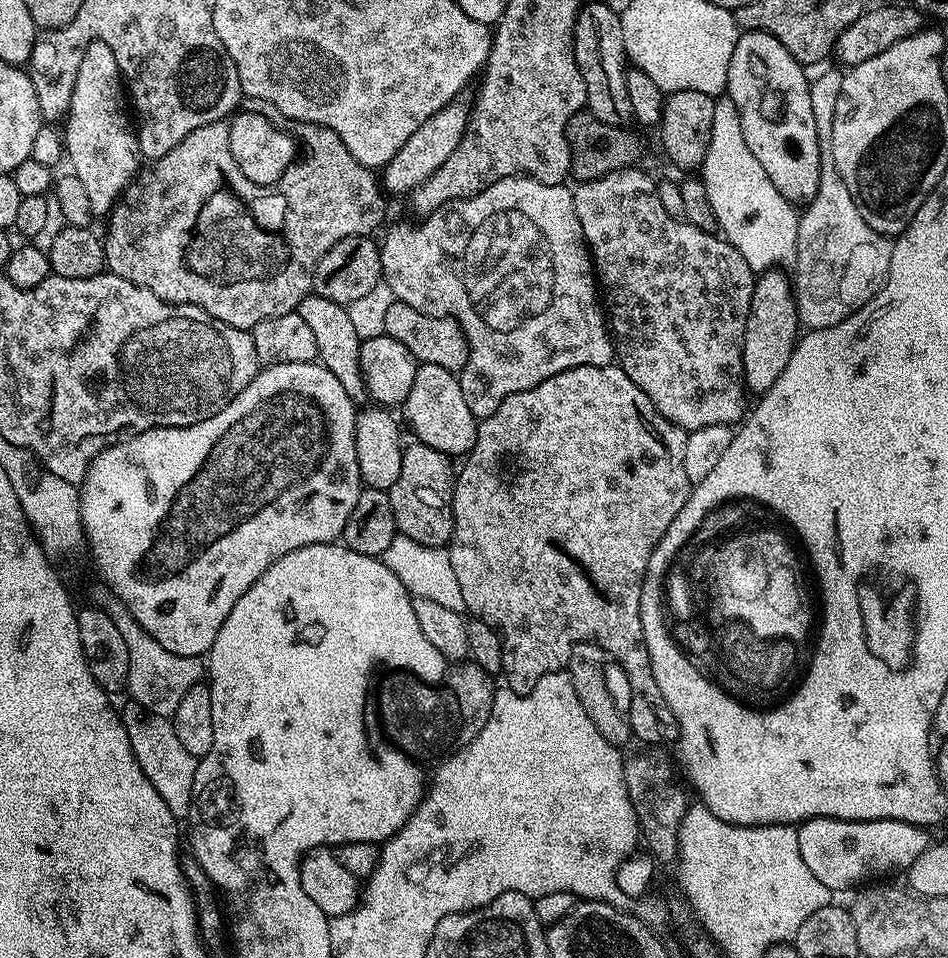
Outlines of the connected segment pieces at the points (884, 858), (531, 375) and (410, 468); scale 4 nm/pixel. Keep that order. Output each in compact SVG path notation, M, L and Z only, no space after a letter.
M825 818L822 820L805 820L803 824L799 825L798 831L800 833L800 849L802 850L802 862L806 862L806 866L810 866L810 874L814 874L818 878L818 882L822 882L824 885L826 885L826 887L828 887L829 893L832 893L832 894L836 894L836 892L842 891L843 888L852 888L855 886L855 884L861 883L860 885L863 885L865 882L868 882L868 881L863 882L863 880L868 880L871 878L871 876L884 876L887 874L887 872L898 871L899 868L900 868L900 871L907 870L907 868L909 868L909 866L912 865L912 861L917 860L920 854L928 848L928 845L930 843L930 837L928 837L927 834L924 833L927 831L925 831L923 827L914 826L910 822L902 822L901 820L834 820L831 818Z
M533 176L502 178L486 190L468 196L465 200L452 200L443 208L427 213L421 220L424 220L421 224L396 224L385 234L384 240L379 241L384 271L382 280L390 286L393 297L406 302L406 306L414 306L414 310L422 310L422 314L431 316L453 316L462 326L468 343L468 361L458 375L462 394L466 397L466 406L470 406L470 414L474 414L477 418L494 414L494 410L498 410L498 406L502 406L502 402L510 398L510 394L530 390L538 386L538 382L568 368L606 366L613 363L614 341L606 323L605 313L602 311L592 254L584 242L582 226L578 222L578 210L574 210L572 188L567 183L543 184Z
M419 442L407 445L402 454L402 470L398 482L388 489L390 506L394 506L397 533L422 542L431 548L445 547L452 538L453 461L446 454Z

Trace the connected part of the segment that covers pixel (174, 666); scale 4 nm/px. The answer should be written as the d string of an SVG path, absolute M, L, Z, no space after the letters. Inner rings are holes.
M109 599L109 604L106 604L108 617L114 622L114 626L118 626L118 630L122 634L122 638L126 641L126 654L130 654L130 674L128 675L128 686L126 689L127 695L138 705L151 713L158 714L160 717L171 718L178 710L178 705L182 702L182 697L186 694L190 687L201 683L206 674L206 666L201 657L186 656L172 654L161 645L160 642L155 642L142 626L138 626L138 622L134 618L134 614L130 614L130 610L125 604L121 604L119 600Z

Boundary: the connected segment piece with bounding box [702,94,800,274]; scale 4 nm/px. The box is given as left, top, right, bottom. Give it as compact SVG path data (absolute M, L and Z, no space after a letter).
M726 94L719 97L714 106L714 126L702 165L702 179L719 235L746 258L746 266L759 274L795 265L800 225L797 209L792 209L795 208L793 201L778 194L774 182L766 178L766 170L758 166L758 158L750 154L750 146L746 146L746 138L742 138L738 108Z

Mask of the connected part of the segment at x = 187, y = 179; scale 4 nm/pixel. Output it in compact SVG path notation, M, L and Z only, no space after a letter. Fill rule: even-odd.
M225 119L215 120L206 126L198 126L198 130L186 134L186 138L182 138L182 142L174 146L174 150L170 150L162 158L151 161L137 175L136 179L124 189L123 196L107 217L108 233L103 233L102 236L107 271L150 290L167 304L189 304L235 328L250 330L266 318L278 318L282 314L297 311L301 302L312 292L312 275L322 254L326 254L330 246L334 246L347 236L366 236L375 233L375 228L379 226L380 219L384 216L386 196L377 173L362 162L358 162L358 158L354 158L354 154L346 150L342 138L338 138L334 130L317 124L302 123L297 123L295 128L294 136L299 141L298 159L272 185L256 185L242 174L242 170L235 164L230 154L230 124Z

